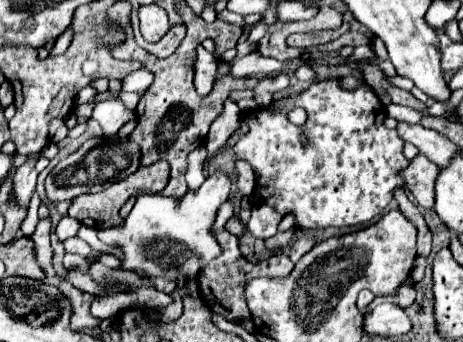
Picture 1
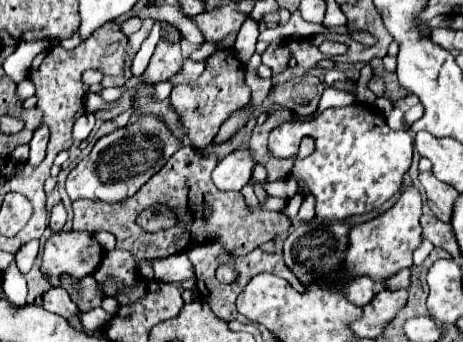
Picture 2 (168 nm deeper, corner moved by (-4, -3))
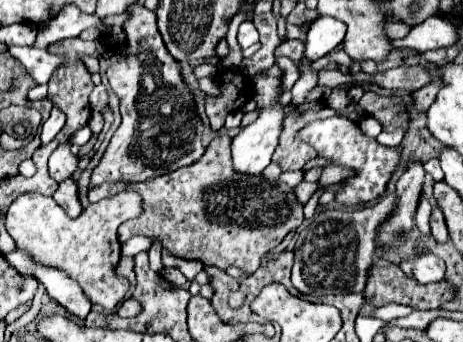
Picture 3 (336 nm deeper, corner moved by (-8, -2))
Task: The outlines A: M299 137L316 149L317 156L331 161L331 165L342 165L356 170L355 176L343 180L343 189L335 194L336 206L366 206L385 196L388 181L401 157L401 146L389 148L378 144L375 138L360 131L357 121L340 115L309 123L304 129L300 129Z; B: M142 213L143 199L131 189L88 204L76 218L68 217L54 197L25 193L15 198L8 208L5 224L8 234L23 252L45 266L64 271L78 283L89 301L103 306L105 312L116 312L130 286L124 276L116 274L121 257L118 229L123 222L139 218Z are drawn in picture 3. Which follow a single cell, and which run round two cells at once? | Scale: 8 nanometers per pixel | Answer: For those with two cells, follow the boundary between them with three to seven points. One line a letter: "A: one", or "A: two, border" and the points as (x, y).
A: one
B: one

